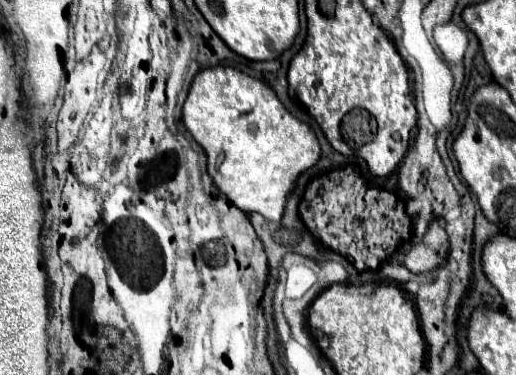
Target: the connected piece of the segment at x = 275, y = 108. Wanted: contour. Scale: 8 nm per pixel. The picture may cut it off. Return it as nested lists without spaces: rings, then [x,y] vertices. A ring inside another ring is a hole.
[[[208,67],[194,77],[184,101],[182,121],[192,137],[204,147],[208,155],[208,173],[220,193],[224,193],[244,213],[258,211],[270,221],[280,221],[296,179],[320,159],[320,143],[314,129],[296,119],[264,81],[254,79],[234,67]]]

